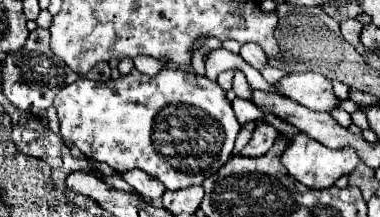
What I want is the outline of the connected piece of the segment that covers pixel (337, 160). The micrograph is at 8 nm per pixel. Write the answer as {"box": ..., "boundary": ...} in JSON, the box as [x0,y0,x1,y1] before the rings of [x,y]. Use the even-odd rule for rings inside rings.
{"box":[280,132,360,188],"boundary":[[[296,132],[296,134],[288,136],[288,144],[280,154],[280,162],[292,178],[306,184],[308,188],[330,188],[330,186],[334,186],[334,182],[340,176],[350,174],[358,166],[360,158],[358,158],[358,152],[350,146],[332,150],[332,148],[318,144],[316,140],[310,140],[308,136],[302,136],[302,132]]]}

